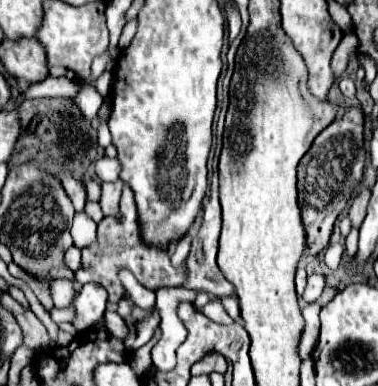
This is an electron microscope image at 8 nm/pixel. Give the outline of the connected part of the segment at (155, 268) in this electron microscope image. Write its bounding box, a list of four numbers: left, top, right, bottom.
[77,186,187,304]

